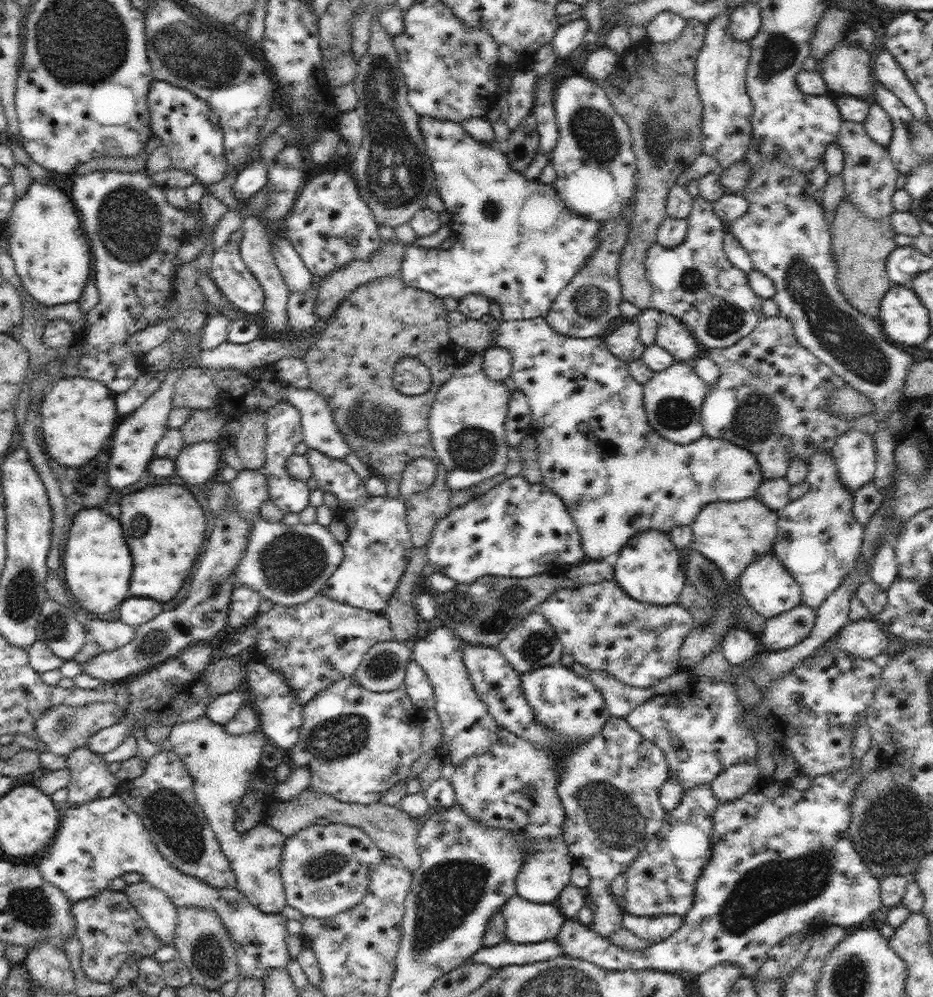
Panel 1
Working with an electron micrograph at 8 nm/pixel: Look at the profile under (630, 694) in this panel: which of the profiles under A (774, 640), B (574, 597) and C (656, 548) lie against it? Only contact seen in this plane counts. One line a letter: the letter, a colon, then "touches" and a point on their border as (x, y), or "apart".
A: apart
B: touches (620, 679)
C: apart

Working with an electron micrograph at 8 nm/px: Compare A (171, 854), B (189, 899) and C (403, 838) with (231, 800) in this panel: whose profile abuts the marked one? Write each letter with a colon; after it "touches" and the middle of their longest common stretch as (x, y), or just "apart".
A: touches (206, 817)
B: touches (254, 905)
C: touches (273, 828)

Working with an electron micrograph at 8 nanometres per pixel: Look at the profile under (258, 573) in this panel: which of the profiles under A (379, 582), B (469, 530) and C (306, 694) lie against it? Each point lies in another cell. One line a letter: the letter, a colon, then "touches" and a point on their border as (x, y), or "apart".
A: touches (335, 569)
B: apart
C: touches (297, 604)

